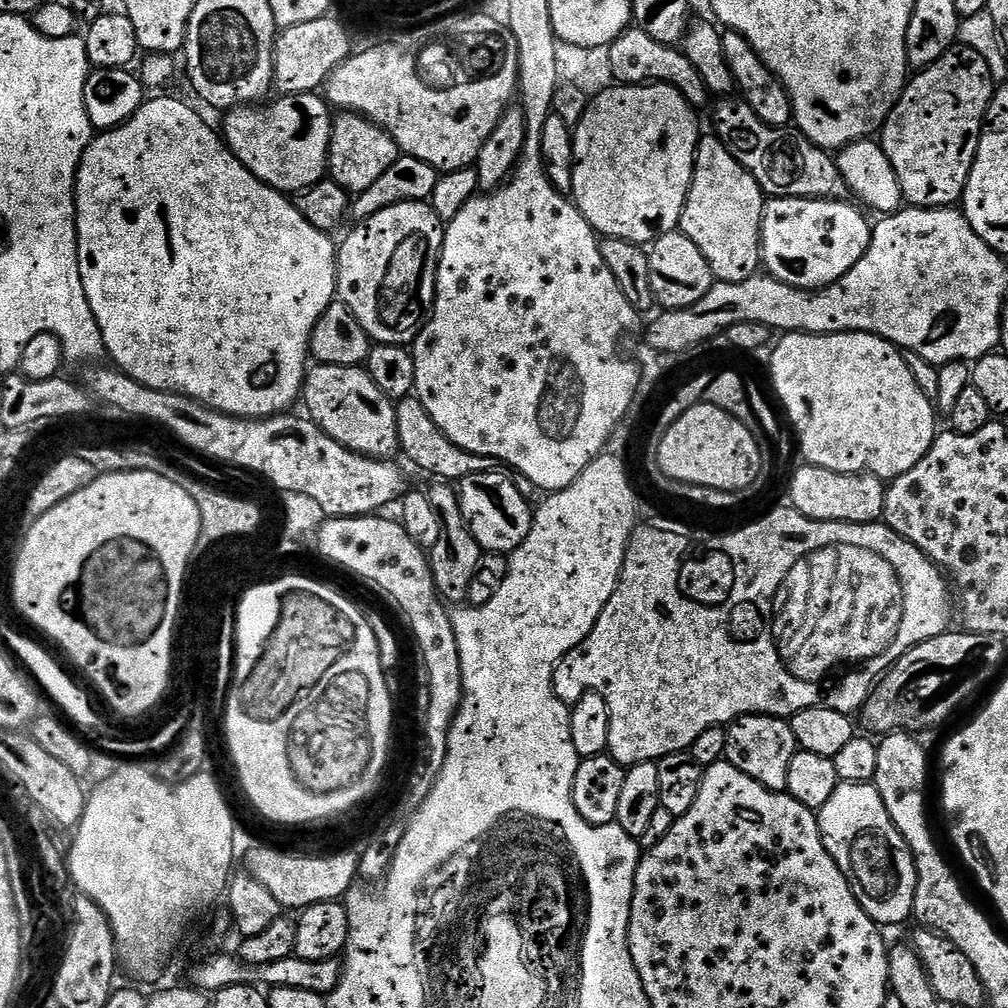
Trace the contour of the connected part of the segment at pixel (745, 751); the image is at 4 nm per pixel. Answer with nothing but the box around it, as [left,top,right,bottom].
[724,716,797,792]

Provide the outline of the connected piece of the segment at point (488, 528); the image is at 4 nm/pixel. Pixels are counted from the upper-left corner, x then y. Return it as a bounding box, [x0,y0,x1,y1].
[458,471,533,554]

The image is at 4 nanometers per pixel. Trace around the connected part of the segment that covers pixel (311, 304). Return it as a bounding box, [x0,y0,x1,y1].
[76,94,338,416]

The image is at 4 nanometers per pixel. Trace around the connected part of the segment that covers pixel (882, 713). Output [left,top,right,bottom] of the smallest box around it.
[862,630,1005,734]

